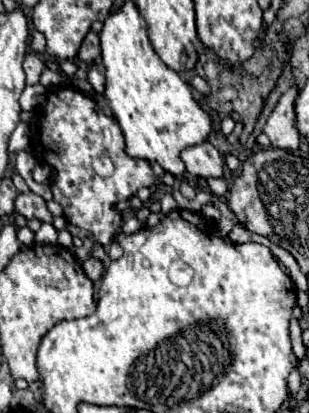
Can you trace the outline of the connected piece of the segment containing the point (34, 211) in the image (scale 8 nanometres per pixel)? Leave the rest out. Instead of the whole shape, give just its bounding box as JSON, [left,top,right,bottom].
[16,193,52,223]

